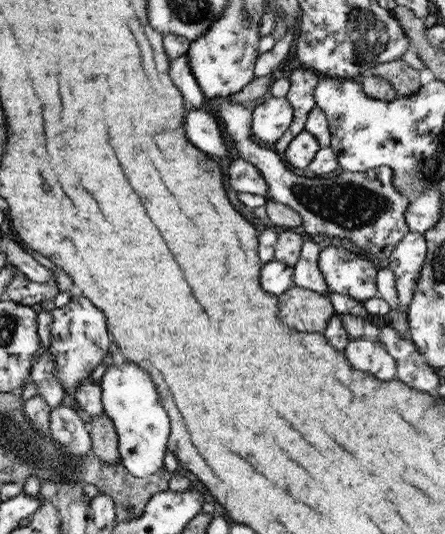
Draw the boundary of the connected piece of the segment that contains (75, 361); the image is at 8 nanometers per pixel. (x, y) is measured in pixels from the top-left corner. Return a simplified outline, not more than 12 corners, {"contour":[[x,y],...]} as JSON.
{"contour":[[75,294],[50,311],[51,356],[64,403],[90,425],[74,398],[102,364],[107,319]]}

